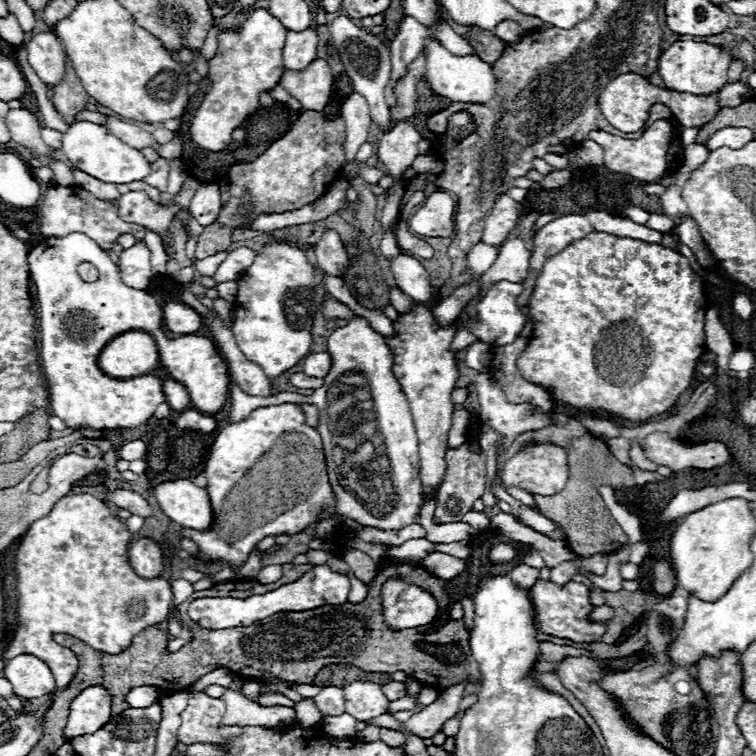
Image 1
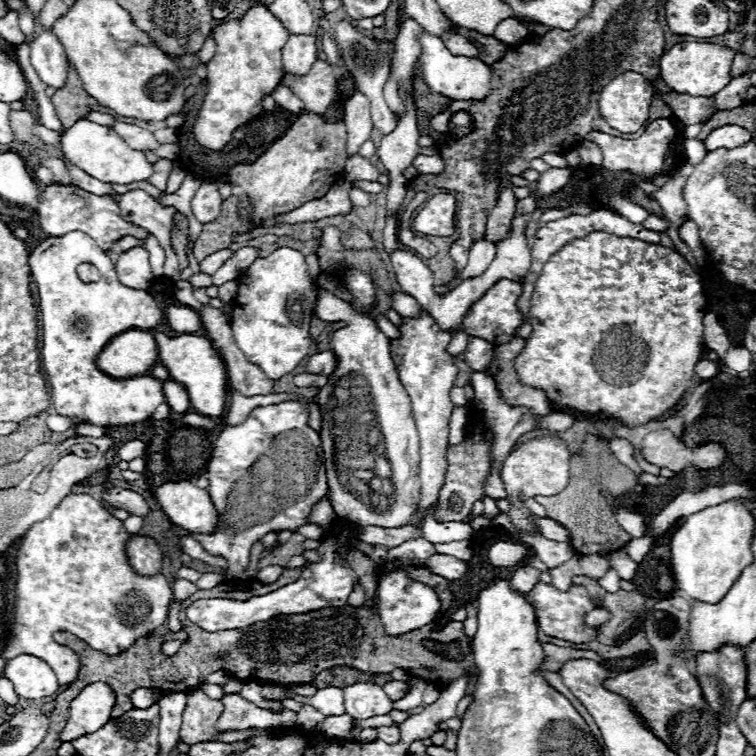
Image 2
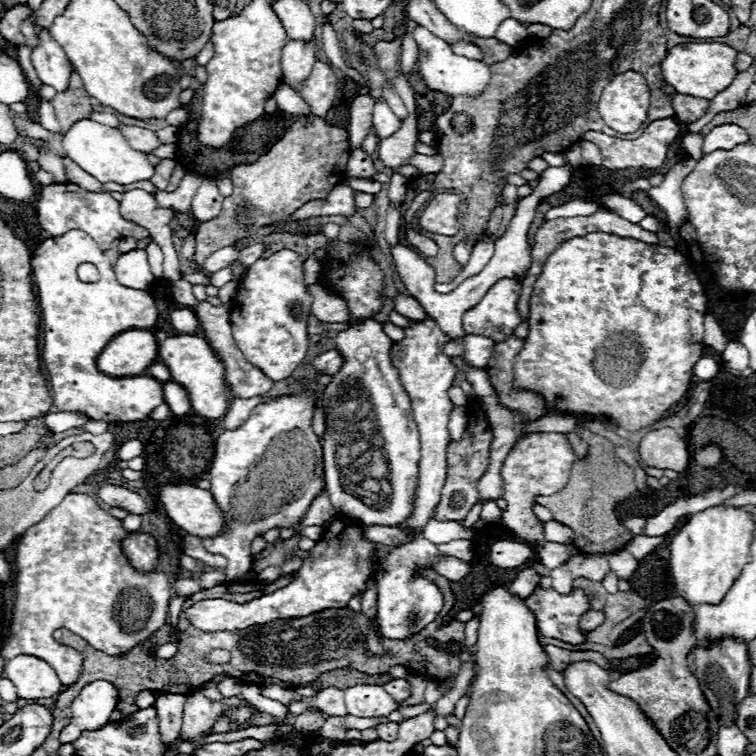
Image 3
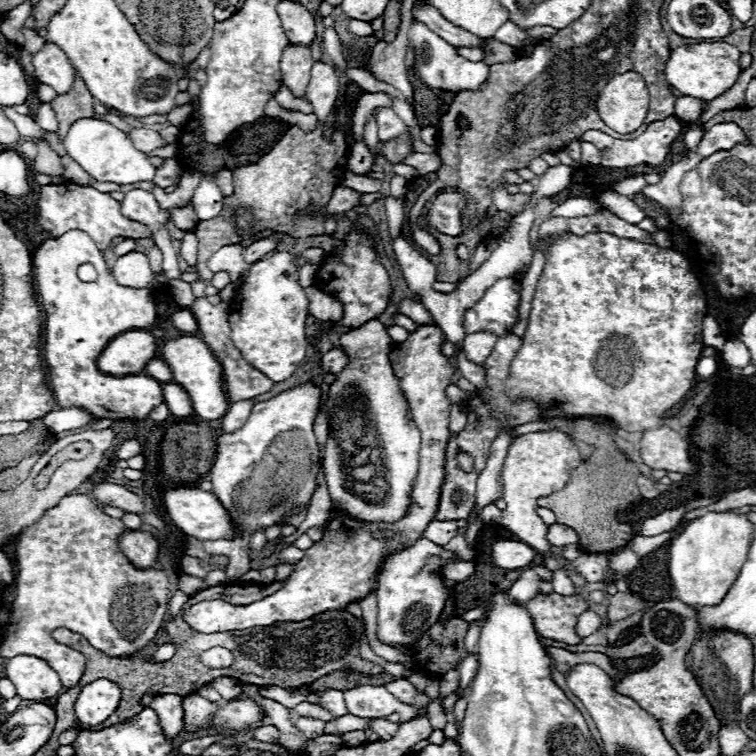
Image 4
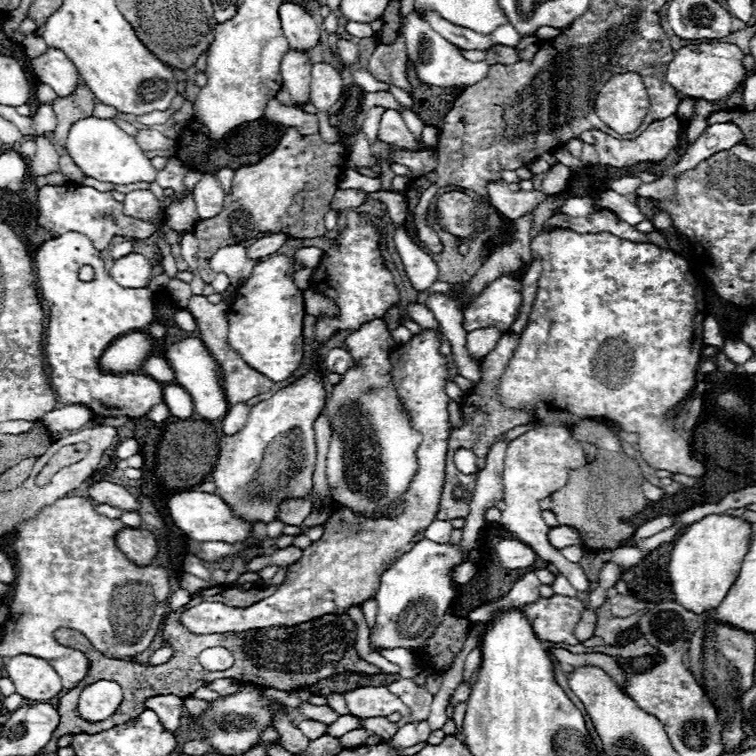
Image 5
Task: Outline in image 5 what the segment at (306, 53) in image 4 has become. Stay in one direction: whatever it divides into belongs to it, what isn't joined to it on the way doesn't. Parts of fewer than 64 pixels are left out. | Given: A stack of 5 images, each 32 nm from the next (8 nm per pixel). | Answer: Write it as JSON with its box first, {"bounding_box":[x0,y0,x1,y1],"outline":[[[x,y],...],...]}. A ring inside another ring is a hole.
{"bounding_box":[280,50,312,102],"outline":[[[288,50],[280,64],[282,86],[290,92],[292,100],[308,102],[308,86],[310,86],[310,68],[312,62],[308,52],[304,50]]]}

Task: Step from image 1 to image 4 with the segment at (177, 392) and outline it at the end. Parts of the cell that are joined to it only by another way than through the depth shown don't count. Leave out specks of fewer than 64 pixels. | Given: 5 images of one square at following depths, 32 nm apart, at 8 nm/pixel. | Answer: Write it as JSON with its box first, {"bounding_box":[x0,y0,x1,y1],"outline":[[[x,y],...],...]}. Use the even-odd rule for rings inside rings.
{"bounding_box":[162,382,192,418],"outline":[[[169,382],[164,384],[162,388],[164,402],[174,416],[178,416],[178,418],[192,416],[192,402],[182,386],[175,384],[175,382]]]}

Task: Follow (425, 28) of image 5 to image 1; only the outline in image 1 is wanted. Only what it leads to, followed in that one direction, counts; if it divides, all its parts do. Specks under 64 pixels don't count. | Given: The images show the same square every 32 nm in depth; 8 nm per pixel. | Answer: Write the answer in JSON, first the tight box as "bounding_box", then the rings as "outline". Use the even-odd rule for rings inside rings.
{"bounding_box":[426,38,496,104],"outline":[[[430,38],[426,40],[426,48],[426,82],[438,96],[462,104],[486,104],[496,94],[496,76],[492,72],[492,66],[488,66],[476,54],[454,56],[438,40]]]}

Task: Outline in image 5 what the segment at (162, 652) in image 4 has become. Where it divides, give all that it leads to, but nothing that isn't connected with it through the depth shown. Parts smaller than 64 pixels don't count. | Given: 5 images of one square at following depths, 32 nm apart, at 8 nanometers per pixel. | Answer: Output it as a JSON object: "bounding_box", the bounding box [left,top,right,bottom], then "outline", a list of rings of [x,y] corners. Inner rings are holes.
{"bounding_box":[148,645,173,665],"outline":[[[165,645],[157,649],[148,659],[148,664],[158,665],[167,662],[173,655],[173,649]]]}

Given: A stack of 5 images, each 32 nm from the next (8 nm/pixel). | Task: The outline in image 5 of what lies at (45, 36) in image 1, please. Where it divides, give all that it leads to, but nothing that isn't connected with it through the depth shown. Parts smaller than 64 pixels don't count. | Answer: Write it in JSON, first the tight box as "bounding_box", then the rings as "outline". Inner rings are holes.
{"bounding_box":[32,48,78,96],"outline":[[[48,48],[32,60],[38,82],[48,84],[58,96],[68,96],[78,84],[78,70],[58,48]]]}

